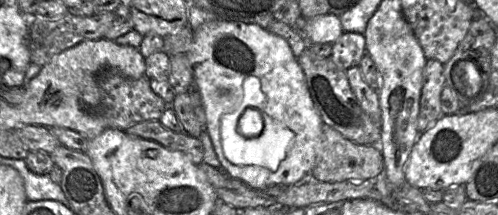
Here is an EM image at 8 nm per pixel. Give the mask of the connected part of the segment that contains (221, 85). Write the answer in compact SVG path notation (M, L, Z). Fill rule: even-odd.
M213 20L194 30L186 55L192 67L193 81L201 95L205 129L222 170L231 178L254 189L267 189L276 184L293 185L308 174L320 182L341 182L366 180L383 172L384 161L379 147L357 144L323 124L303 70L284 38L256 24ZM247 107L257 109L263 118L264 128L257 137L244 137L237 130L238 120Z

